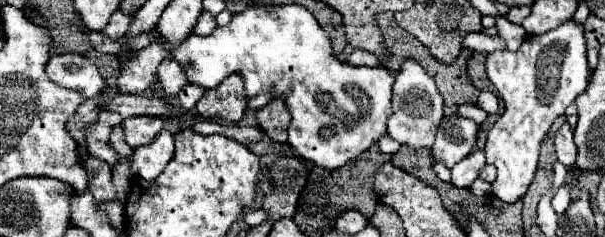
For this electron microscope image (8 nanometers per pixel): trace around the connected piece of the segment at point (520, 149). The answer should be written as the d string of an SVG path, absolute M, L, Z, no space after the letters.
M569 21L543 35L527 37L517 51L495 51L487 55L485 71L505 107L485 143L487 163L499 171L493 193L503 201L521 201L535 177L539 147L549 127L587 87L589 67L583 27Z

